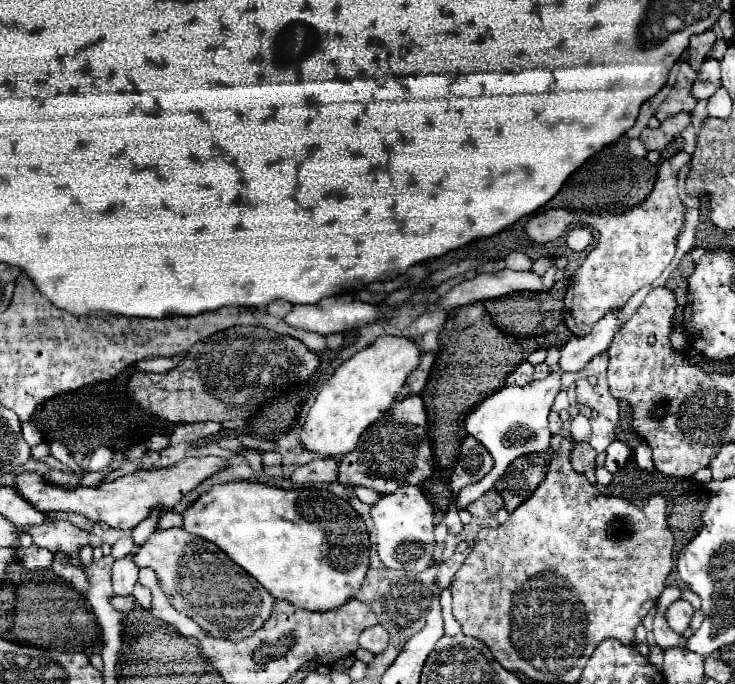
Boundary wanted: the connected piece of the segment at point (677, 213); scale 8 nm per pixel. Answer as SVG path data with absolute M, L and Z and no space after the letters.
M678 152L672 158L666 158L658 168L656 184L650 196L642 204L620 214L578 216L556 208L534 214L532 220L526 224L528 238L538 244L568 234L570 228L578 222L588 224L598 234L596 246L586 256L578 272L570 278L570 286L564 296L564 322L574 336L586 336L592 326L604 316L604 312L622 306L636 290L652 284L674 258L678 234L682 232L686 214L686 206L676 194L676 182L678 170L686 162L690 162L690 156L686 152Z

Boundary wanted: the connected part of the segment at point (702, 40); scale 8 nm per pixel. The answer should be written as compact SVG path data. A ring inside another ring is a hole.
M706 30L706 32L696 34L696 36L690 38L690 46L688 46L688 54L690 54L690 56L688 56L688 62L690 62L694 68L698 68L698 66L704 62L704 58L706 58L708 50L712 48L714 40L716 40L716 36L714 36L712 30Z

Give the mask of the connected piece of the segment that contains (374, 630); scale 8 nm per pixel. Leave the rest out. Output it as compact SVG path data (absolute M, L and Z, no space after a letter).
M372 626L360 634L360 648L370 650L372 654L382 654L388 646L388 630L384 626Z

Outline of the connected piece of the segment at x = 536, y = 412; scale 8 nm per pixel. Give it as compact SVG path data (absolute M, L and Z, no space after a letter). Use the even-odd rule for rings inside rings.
M552 372L548 378L538 380L524 388L504 386L502 390L498 390L496 394L480 402L480 406L476 406L472 414L468 414L468 418L464 420L464 430L486 446L486 450L492 454L496 464L492 472L484 476L478 484L468 485L460 491L457 496L457 505L460 509L465 509L468 504L476 501L476 498L480 498L486 490L490 490L514 458L528 456L528 454L542 454L550 450L552 434L548 430L548 414L560 390L562 390L562 374Z

